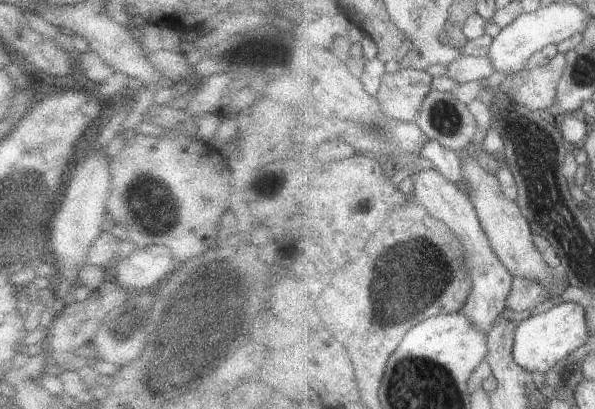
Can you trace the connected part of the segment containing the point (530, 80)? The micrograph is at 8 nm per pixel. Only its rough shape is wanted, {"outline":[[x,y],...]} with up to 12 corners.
{"outline":[[567,53],[508,75],[498,89],[531,110],[557,103]]}

